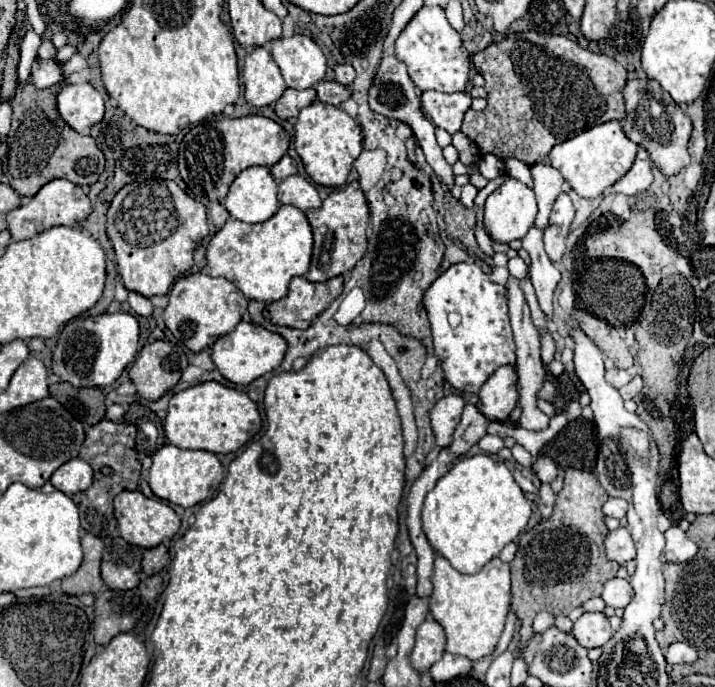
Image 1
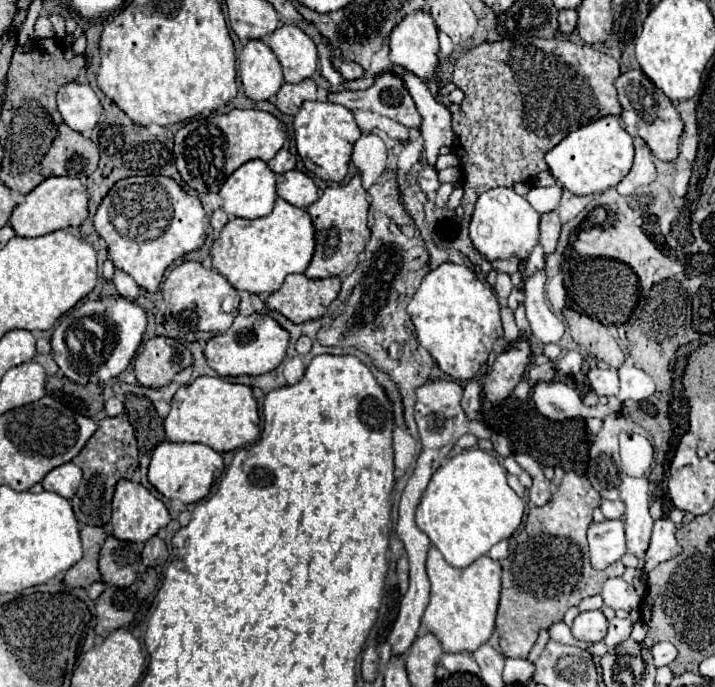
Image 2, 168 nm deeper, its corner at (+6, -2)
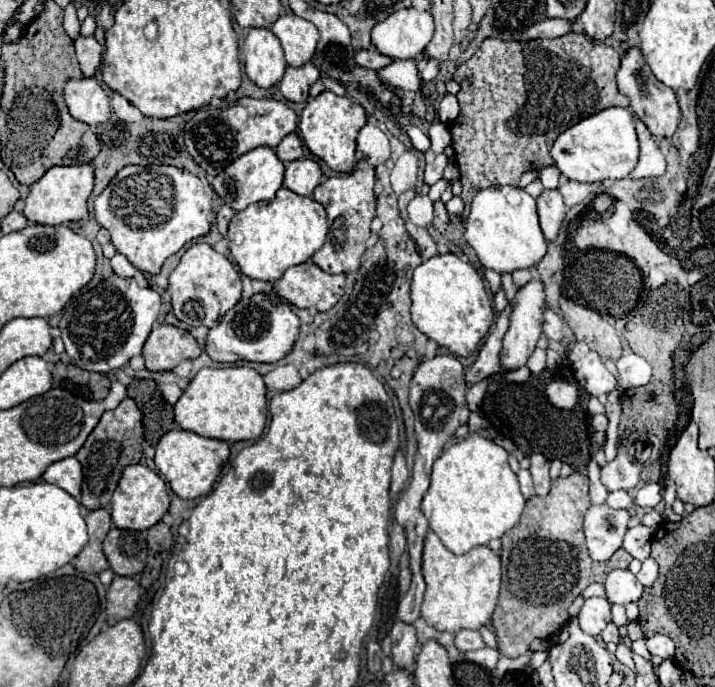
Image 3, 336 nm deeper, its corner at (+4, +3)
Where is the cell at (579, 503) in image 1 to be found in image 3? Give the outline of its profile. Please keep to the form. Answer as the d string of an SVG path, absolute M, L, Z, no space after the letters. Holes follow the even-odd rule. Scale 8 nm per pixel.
M572 473L566 479L558 477L552 481L550 493L530 499L520 523L502 535L502 589L492 627L498 651L504 657L520 657L528 651L532 639L550 639L568 623L570 603L590 583L602 583L612 569L630 565L632 555L626 549L618 549L612 561L606 563L590 559L582 533L582 519L588 507L588 477L580 473Z

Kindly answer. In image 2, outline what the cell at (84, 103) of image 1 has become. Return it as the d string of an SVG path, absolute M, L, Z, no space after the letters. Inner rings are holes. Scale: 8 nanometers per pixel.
M70 82L58 90L56 100L64 124L76 132L86 132L94 128L102 116L100 100L88 84Z

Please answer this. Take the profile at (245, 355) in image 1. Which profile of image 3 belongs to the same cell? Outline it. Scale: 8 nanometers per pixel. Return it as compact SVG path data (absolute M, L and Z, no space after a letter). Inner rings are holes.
M256 293L256 295L252 295L250 297L250 301L246 303L246 299L240 299L230 311L226 311L224 313L224 317L222 317L222 321L220 321L220 325L216 325L216 327L212 327L210 331L208 331L208 337L206 337L206 353L210 355L210 359L212 361L218 361L218 363L236 363L236 361L258 361L258 363L278 363L290 349L292 349L292 345L294 345L294 341L298 339L298 333L300 333L300 317L290 309L290 305L288 303L276 303L276 301L272 301L268 295L264 295L264 293Z

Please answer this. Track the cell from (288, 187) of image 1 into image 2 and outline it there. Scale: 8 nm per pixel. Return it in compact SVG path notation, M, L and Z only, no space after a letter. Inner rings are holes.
M290 170L276 178L276 194L296 208L308 208L318 200L318 188L312 178L300 170Z

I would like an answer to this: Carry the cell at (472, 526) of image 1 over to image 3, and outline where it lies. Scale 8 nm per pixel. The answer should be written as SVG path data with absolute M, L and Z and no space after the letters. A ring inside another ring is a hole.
M470 433L436 459L422 513L446 549L462 555L510 531L520 521L524 505L526 499L520 493L516 473L508 465L506 449L482 433Z

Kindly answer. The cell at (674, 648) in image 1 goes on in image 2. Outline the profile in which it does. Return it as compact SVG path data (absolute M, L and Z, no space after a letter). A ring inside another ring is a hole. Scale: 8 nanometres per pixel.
M658 642L656 646L652 646L652 656L654 656L654 664L660 668L674 662L674 658L678 656L678 650L670 642Z

